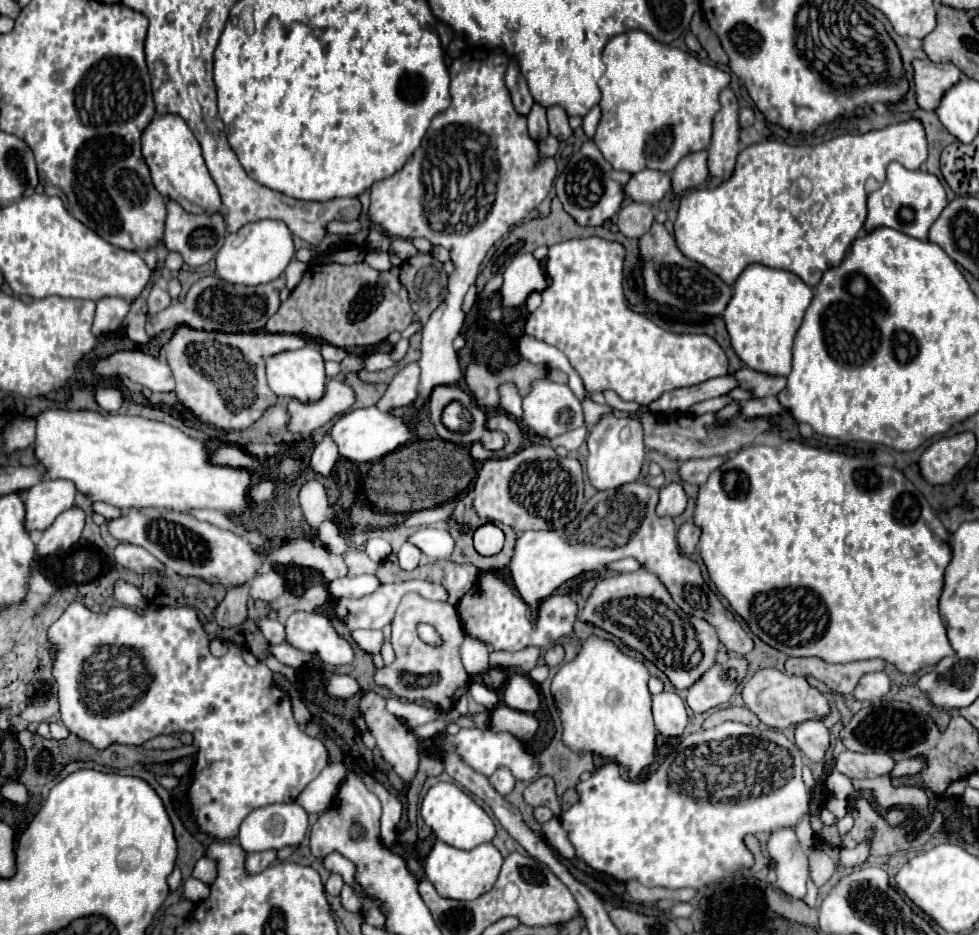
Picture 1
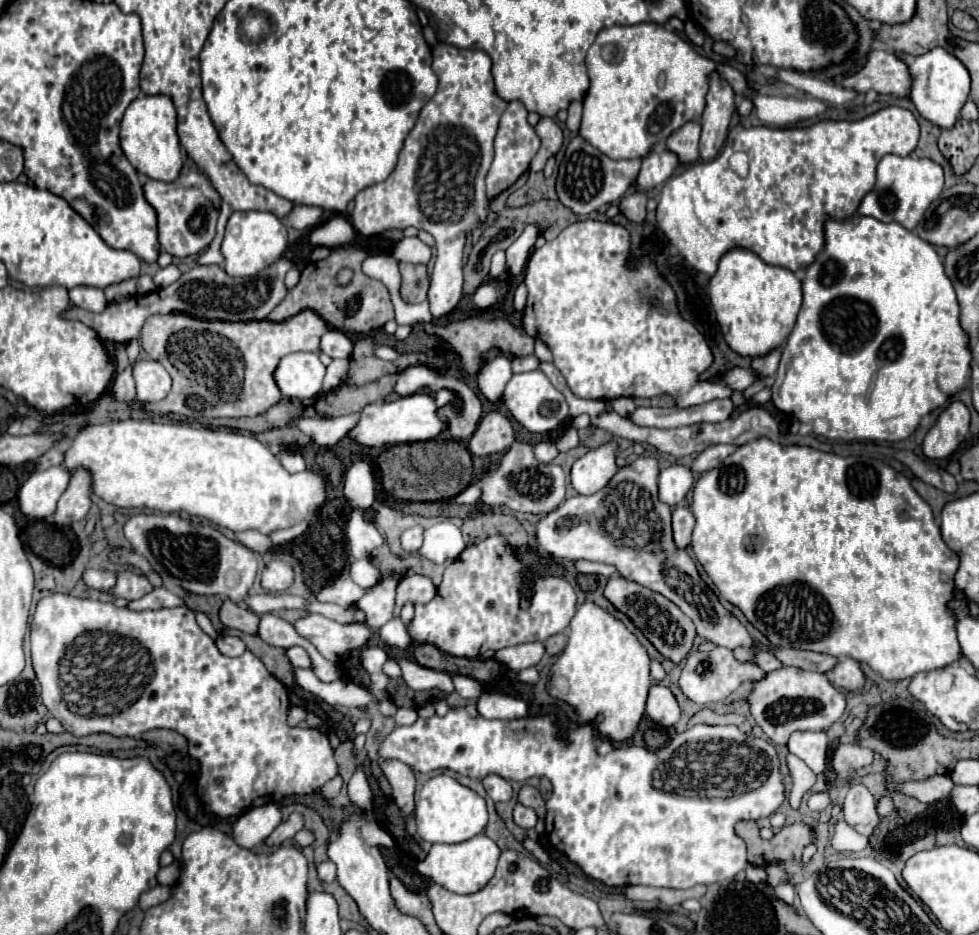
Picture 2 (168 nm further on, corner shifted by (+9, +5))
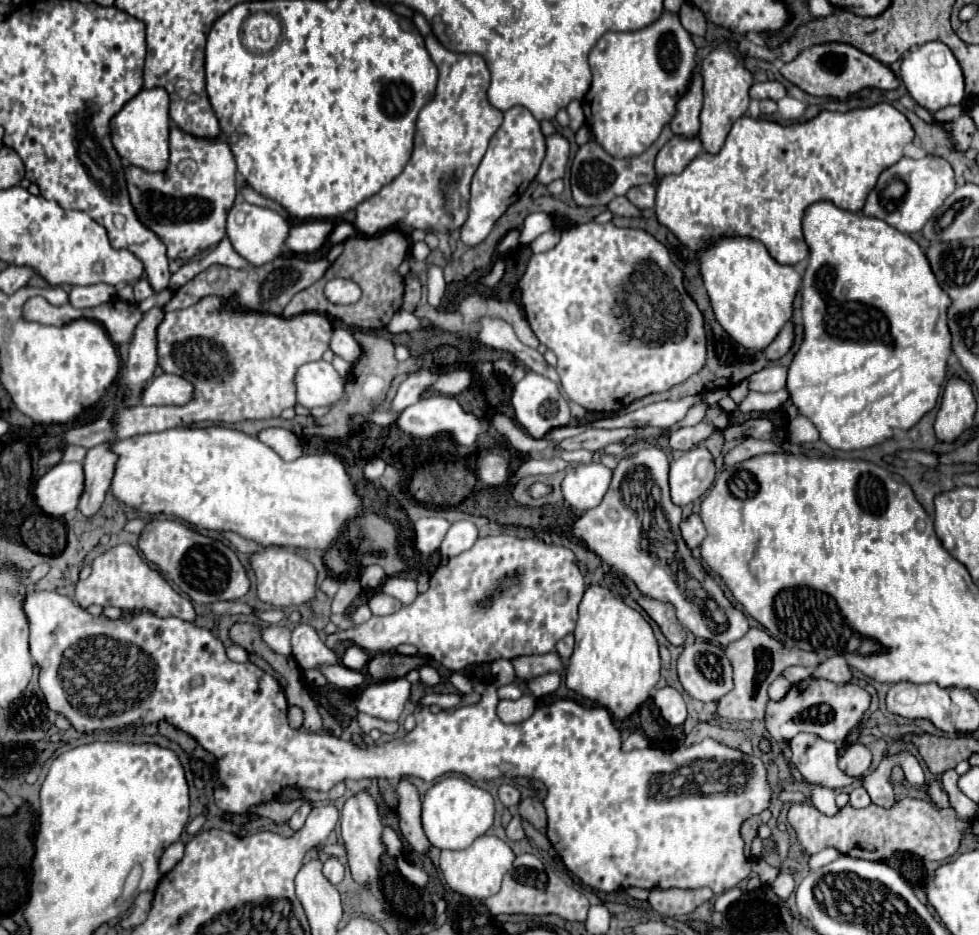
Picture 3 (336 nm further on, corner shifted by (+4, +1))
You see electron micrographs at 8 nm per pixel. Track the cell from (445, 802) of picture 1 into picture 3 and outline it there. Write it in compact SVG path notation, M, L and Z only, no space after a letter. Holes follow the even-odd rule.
M445 777L437 781L423 799L423 831L437 849L465 849L477 837L485 835L493 825L493 797L461 777Z

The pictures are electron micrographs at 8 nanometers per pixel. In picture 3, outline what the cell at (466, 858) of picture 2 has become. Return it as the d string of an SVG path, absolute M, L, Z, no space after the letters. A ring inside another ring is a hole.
M481 835L467 849L441 851L439 867L443 871L447 885L453 891L457 891L457 893L461 893L463 897L469 897L469 899L485 899L485 897L495 895L499 891L501 879L511 869L513 859L515 859L515 853L511 851L511 847L505 841L501 841L495 835Z

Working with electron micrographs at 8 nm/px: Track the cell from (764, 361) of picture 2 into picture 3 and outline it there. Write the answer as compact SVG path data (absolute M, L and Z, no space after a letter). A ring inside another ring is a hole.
M789 321L783 331L777 335L777 339L765 349L767 361L779 361L793 345L793 321Z

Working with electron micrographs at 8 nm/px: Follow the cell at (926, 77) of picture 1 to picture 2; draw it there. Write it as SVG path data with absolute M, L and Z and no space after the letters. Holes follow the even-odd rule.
M872 49L862 69L850 75L836 75L832 81L838 87L854 89L856 93L866 93L868 89L874 89L882 95L894 97L908 97L910 89L908 65L884 49Z

